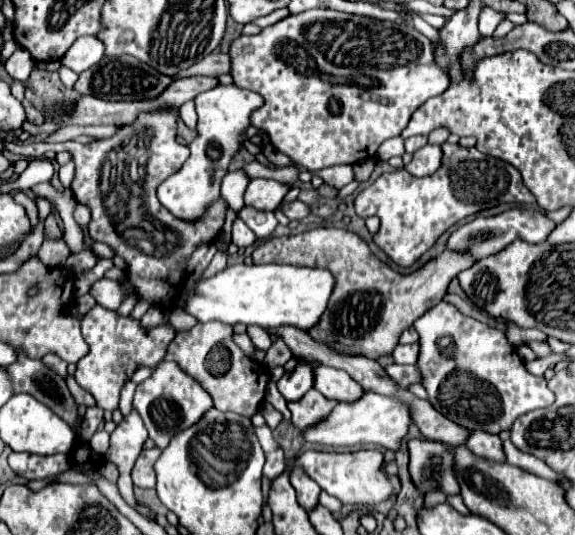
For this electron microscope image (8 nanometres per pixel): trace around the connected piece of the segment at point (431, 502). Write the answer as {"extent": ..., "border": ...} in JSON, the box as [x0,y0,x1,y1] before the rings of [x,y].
{"extent":[424,487,446,509],"border":[[[437,487],[437,489],[428,491],[424,497],[424,505],[429,509],[445,501],[446,501],[446,496],[442,492],[442,490],[439,489],[439,487]]]}

